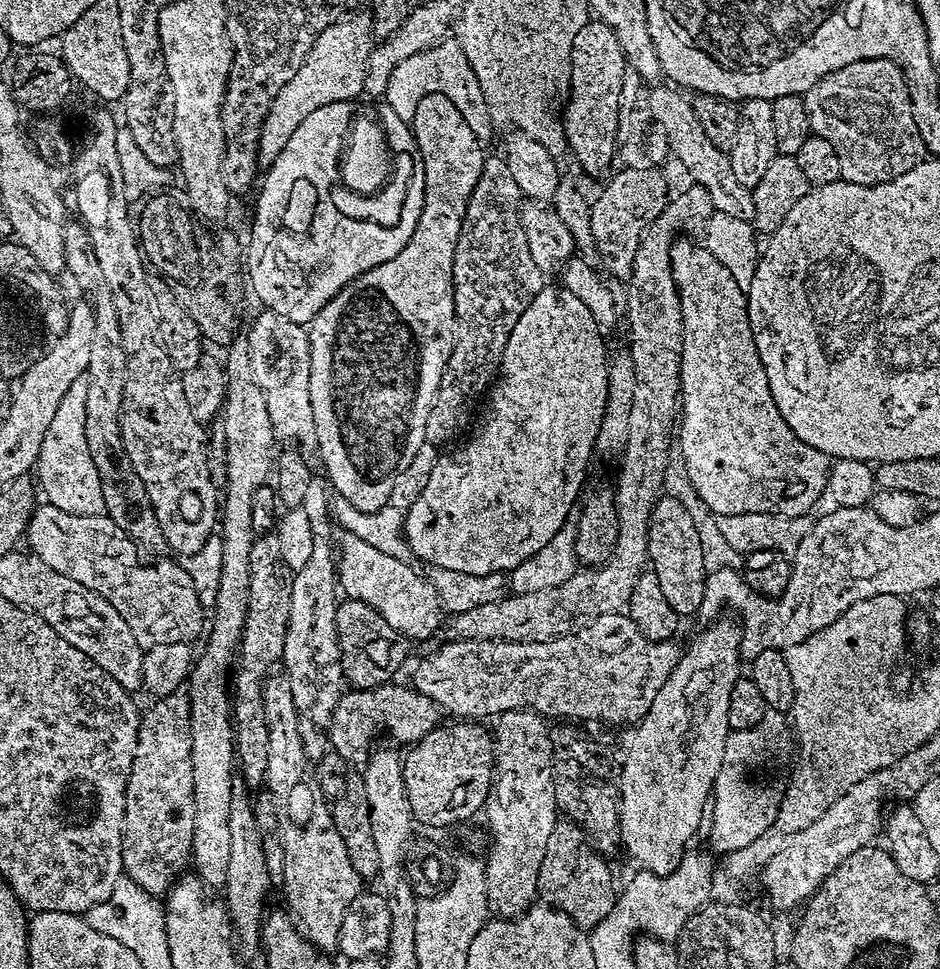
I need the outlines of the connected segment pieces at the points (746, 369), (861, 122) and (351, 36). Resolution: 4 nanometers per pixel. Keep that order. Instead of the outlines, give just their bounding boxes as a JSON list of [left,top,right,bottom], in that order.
[[671,238,830,517],[803,60,921,192],[256,18,366,170]]

